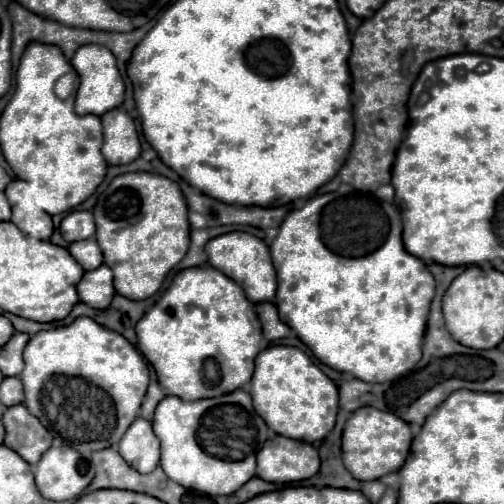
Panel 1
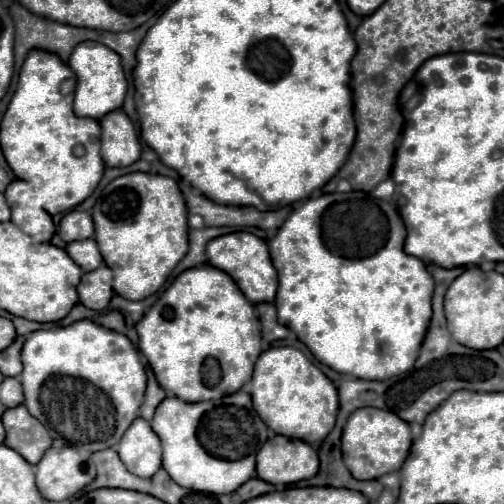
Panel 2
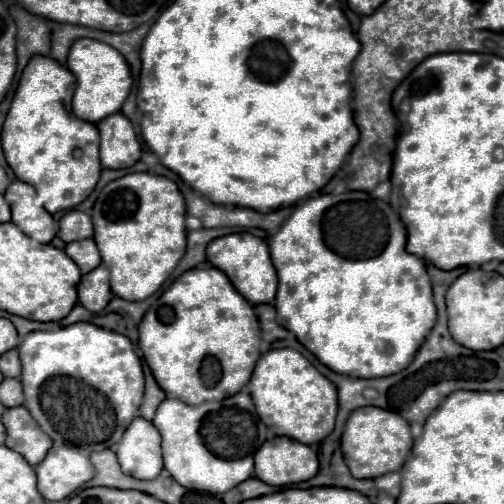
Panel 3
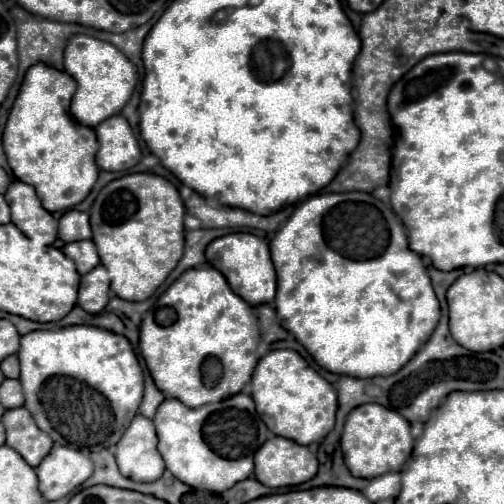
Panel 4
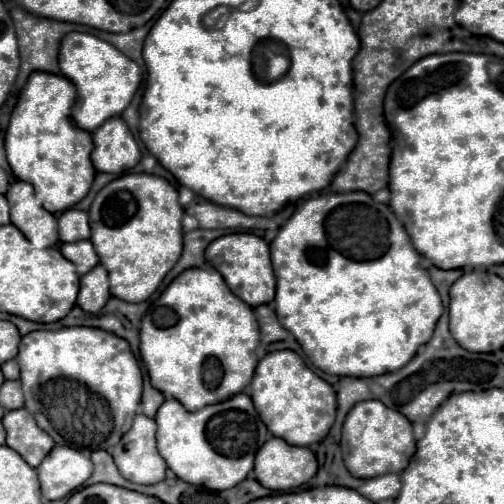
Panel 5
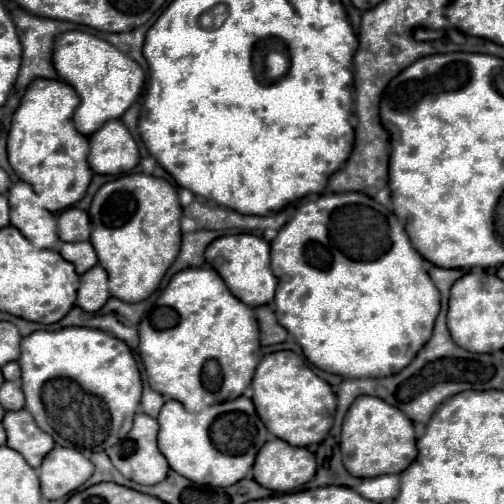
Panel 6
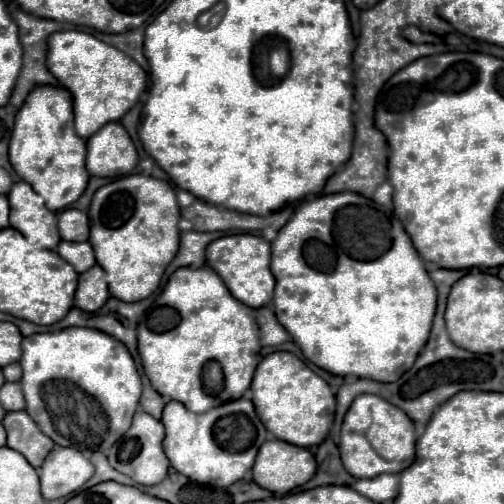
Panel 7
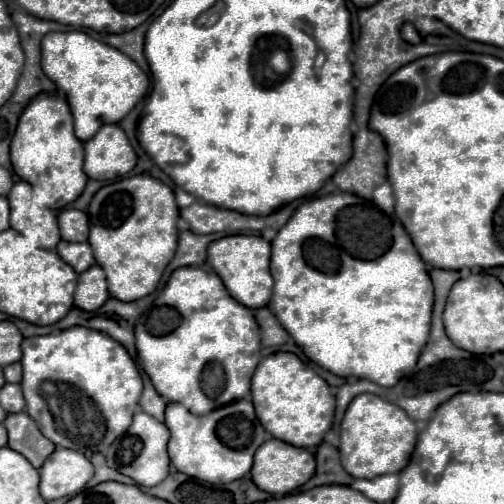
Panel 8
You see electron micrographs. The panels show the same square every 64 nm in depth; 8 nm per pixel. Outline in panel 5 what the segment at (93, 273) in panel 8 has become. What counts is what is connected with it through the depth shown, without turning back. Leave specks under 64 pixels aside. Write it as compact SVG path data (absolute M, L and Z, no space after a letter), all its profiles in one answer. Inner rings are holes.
M102 264L94 266L88 274L80 278L80 292L78 292L78 306L90 314L96 314L104 308L110 298L108 290L108 272Z

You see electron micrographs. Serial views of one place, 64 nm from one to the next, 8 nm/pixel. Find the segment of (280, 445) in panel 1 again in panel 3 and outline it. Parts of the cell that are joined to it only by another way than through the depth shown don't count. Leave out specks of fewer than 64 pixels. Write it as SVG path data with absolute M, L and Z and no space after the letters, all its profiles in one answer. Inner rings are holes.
M276 436L260 446L254 456L256 478L270 486L288 486L310 480L318 472L316 452L286 436Z

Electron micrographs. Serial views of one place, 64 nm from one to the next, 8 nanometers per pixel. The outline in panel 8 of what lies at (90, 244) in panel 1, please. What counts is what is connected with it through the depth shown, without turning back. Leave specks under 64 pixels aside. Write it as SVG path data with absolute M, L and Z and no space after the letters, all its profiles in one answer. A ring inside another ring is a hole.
M60 242L56 246L56 252L60 254L60 258L70 264L78 274L88 270L94 264L94 256L92 256L92 248L90 244L82 242L82 244L74 244L74 242Z

